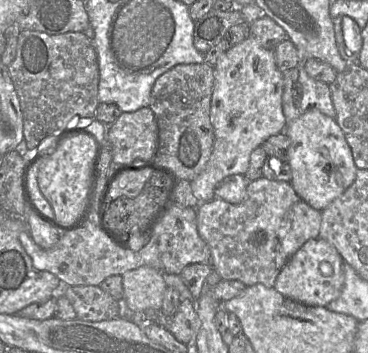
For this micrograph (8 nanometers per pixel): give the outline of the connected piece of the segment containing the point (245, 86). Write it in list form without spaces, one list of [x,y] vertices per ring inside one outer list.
[[[250,35],[223,53],[214,66],[214,86],[210,119],[214,144],[202,172],[191,181],[199,203],[215,198],[217,185],[227,176],[244,175],[249,168],[251,152],[270,136],[283,132],[286,118],[282,108],[284,74],[276,65],[274,50],[264,48]]]

